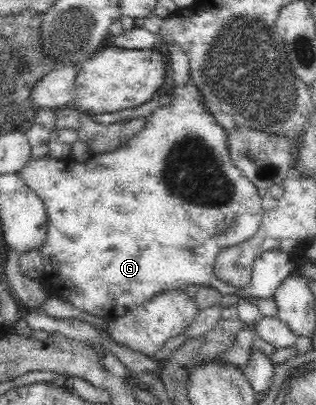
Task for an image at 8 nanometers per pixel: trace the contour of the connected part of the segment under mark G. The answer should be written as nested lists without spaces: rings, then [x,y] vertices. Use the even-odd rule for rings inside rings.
[[[189,82],[186,85],[179,85],[171,90],[175,96],[168,106],[161,106],[155,109],[147,118],[145,126],[135,133],[121,148],[117,150],[93,154],[91,158],[83,162],[77,162],[73,158],[65,158],[59,160],[45,155],[42,158],[32,158],[18,172],[19,178],[25,181],[25,185],[35,193],[45,207],[45,215],[47,215],[47,230],[45,230],[45,240],[41,242],[40,253],[42,254],[43,273],[41,280],[49,290],[49,294],[55,295],[63,300],[71,302],[75,308],[82,310],[87,314],[105,318],[110,321],[114,317],[120,317],[127,314],[132,308],[142,305],[148,301],[153,294],[167,290],[169,288],[185,289],[189,284],[197,284],[197,286],[210,286],[216,288],[221,294],[235,296],[257,296],[259,299],[271,298],[277,286],[285,280],[287,274],[293,272],[295,260],[288,252],[279,250],[278,248],[269,248],[265,252],[261,252],[255,257],[252,264],[250,281],[246,288],[239,289],[223,282],[214,273],[214,261],[217,255],[229,246],[235,246],[239,242],[243,242],[251,238],[261,226],[264,208],[262,207],[262,198],[257,194],[258,189],[243,173],[233,165],[229,153],[227,153],[227,139],[225,139],[225,129],[213,119],[213,115],[209,115],[205,111],[203,100],[205,99],[197,85]],[[183,200],[197,204],[201,208],[183,208]]]

